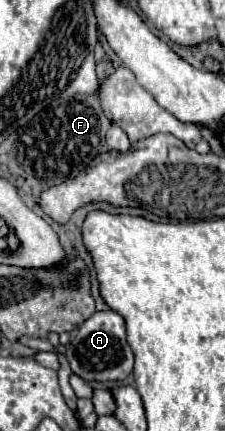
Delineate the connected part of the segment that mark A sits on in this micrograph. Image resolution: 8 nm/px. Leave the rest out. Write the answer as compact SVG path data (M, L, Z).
M94 312L74 334L66 348L66 358L76 376L98 382L122 382L134 368L134 352L126 340L126 322L114 312Z

